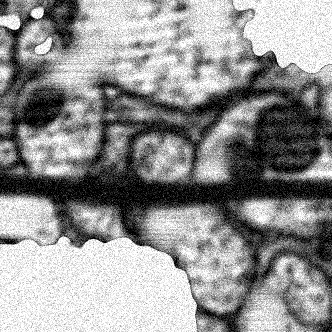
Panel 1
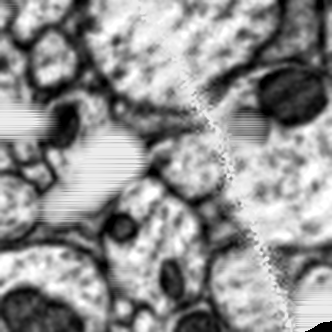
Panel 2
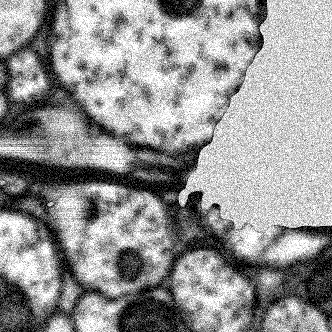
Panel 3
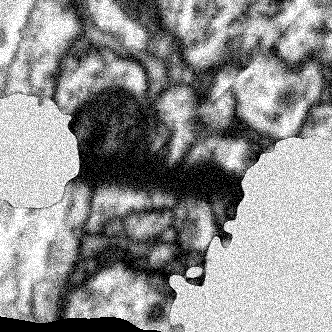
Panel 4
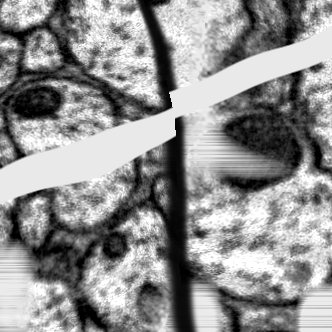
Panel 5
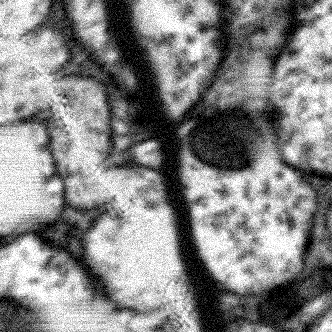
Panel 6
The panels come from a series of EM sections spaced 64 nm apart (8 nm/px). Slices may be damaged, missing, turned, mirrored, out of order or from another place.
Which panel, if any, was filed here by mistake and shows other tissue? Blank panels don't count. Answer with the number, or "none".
4

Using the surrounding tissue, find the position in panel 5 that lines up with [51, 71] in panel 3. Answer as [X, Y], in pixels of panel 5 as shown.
[66, 51]

